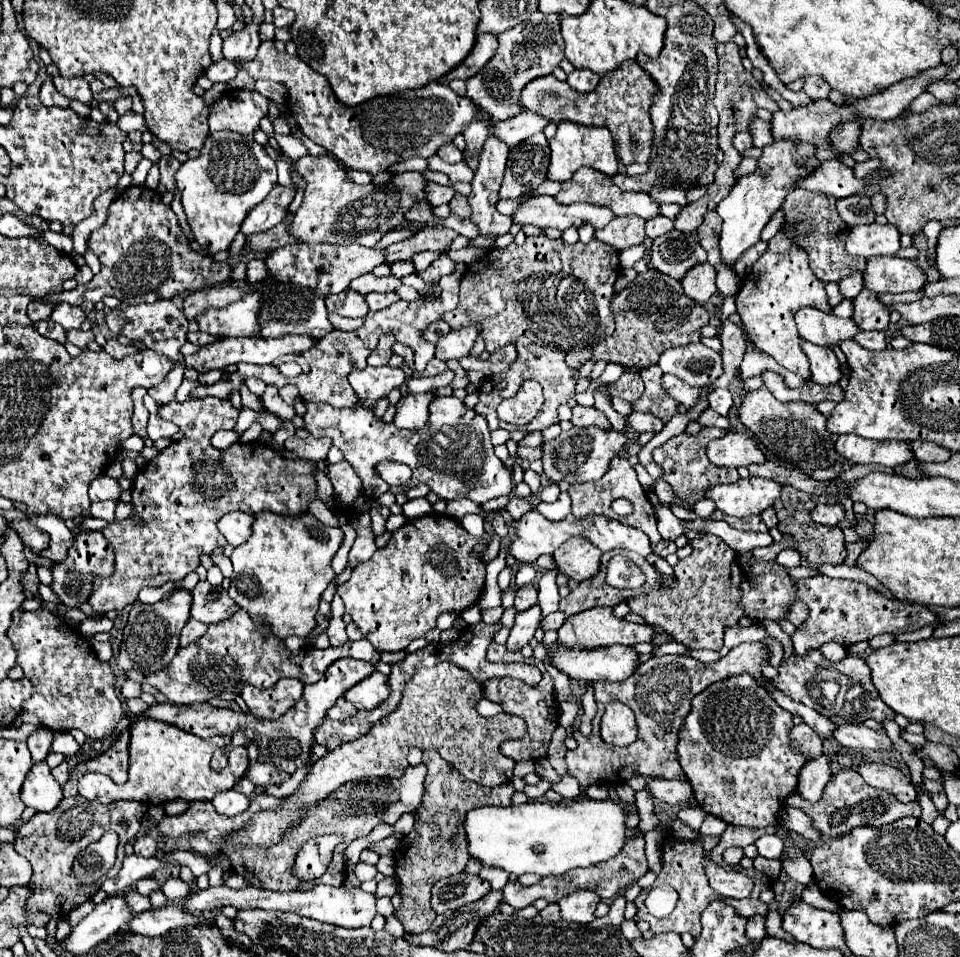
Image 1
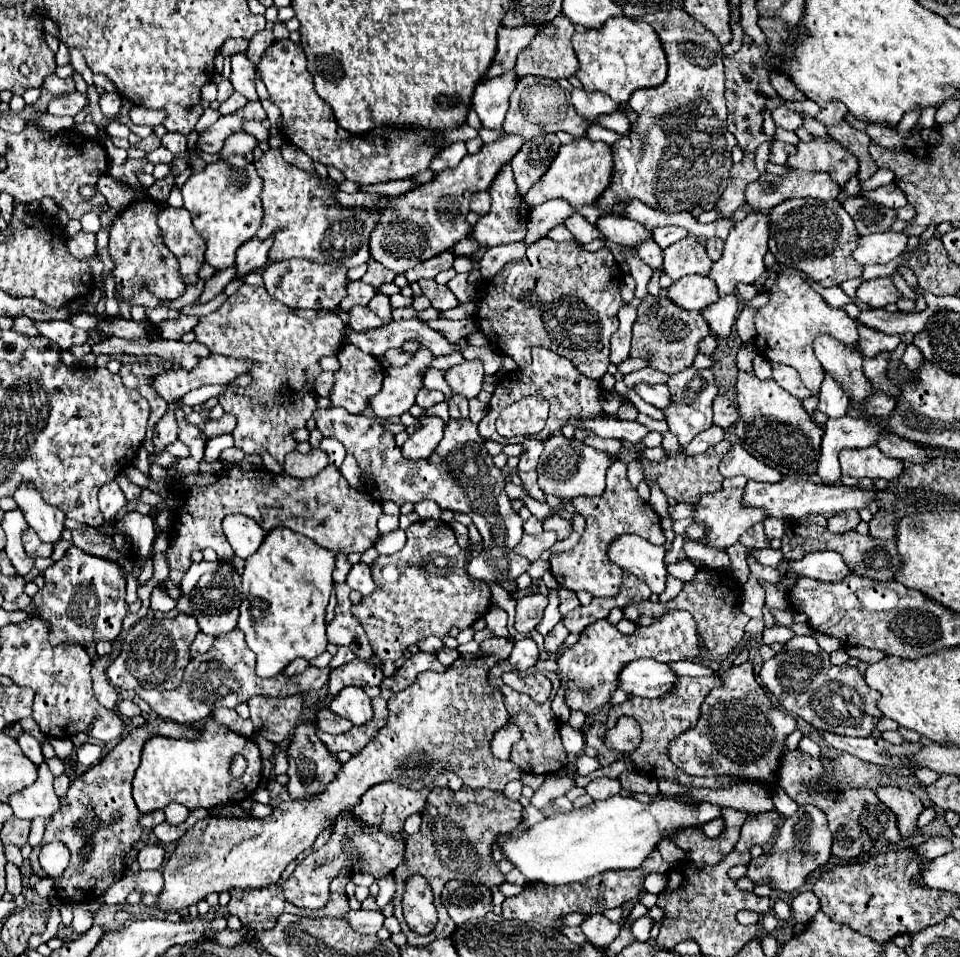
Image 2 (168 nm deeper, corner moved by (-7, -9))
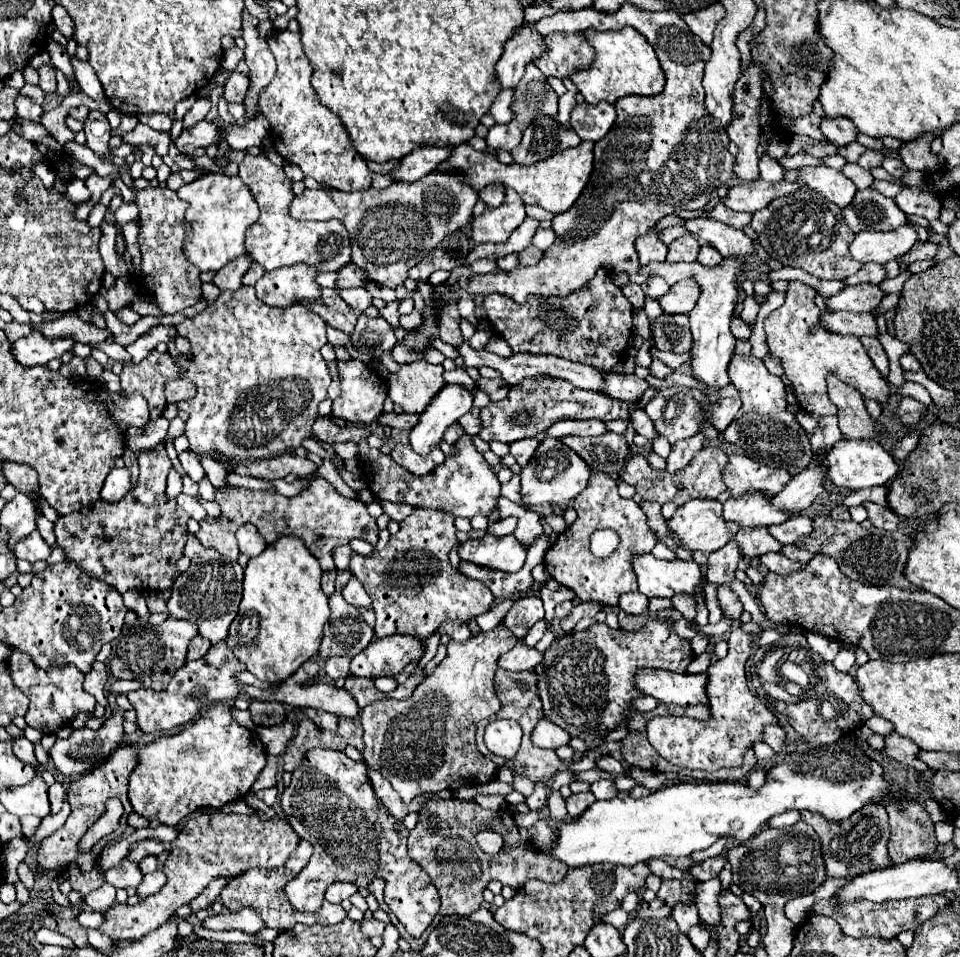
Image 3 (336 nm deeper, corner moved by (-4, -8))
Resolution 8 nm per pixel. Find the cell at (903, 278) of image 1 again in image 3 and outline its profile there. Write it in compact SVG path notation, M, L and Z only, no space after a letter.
M862 283L854 287L846 287L840 293L832 295L826 299L828 311L848 311L848 313L868 313L874 311L884 293L880 291L878 285L872 283Z

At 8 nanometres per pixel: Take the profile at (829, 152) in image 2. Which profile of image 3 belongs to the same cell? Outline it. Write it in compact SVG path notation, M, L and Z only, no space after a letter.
M804 167L798 177L806 187L820 193L824 199L836 203L840 209L848 207L854 199L856 185L836 169L828 167Z

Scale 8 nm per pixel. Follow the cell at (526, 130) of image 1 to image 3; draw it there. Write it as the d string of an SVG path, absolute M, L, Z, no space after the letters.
M432 171L432 173L428 173L426 177L422 177L422 179L416 181L416 183L392 183L390 187L386 187L386 189L382 189L382 191L376 191L376 189L362 189L360 193L344 193L344 191L336 191L336 189L306 189L302 195L294 197L294 201L292 201L292 205L290 205L290 215L292 215L294 219L300 219L300 221L302 221L302 219L338 219L338 221L342 221L342 225L348 229L348 235L352 237L352 263L358 265L360 269L364 269L364 273L368 273L368 279L370 279L370 281L396 289L398 285L402 285L402 283L406 281L410 267L414 267L416 263L420 263L422 257L424 257L430 249L434 249L446 235L450 235L450 233L458 231L458 229L462 229L462 227L472 219L472 207L474 207L476 201L478 201L478 193L476 193L472 187L468 187L466 183L462 183L462 177L460 177L458 173Z

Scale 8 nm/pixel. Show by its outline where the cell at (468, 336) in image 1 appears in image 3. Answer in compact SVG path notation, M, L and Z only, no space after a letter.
M444 385L428 409L418 417L408 441L418 455L428 455L434 445L440 445L446 429L456 423L472 407L472 391L460 385Z

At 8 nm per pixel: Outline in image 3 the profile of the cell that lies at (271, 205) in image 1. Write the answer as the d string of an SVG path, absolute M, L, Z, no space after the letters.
M242 255L238 257L236 261L230 261L224 269L220 269L220 273L214 275L212 283L220 289L220 291L226 291L226 289L240 289L242 287L242 275L246 273L248 269L248 257Z

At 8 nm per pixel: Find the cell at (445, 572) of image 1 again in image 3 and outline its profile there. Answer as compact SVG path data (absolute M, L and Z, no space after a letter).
M414 509L404 521L400 521L400 531L390 537L388 545L380 551L372 551L370 555L352 553L350 557L350 573L364 585L366 593L372 597L374 613L376 613L376 637L388 635L418 635L420 639L430 637L444 621L470 621L484 611L488 611L494 603L490 589L482 581L474 581L450 567L448 553L458 543L454 517L436 511L436 509Z

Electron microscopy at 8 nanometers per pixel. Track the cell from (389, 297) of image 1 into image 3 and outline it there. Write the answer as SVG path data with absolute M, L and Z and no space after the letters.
M360 287L360 289L342 289L338 293L356 311L364 311L366 307L372 305L372 297L370 297L370 293L364 287Z

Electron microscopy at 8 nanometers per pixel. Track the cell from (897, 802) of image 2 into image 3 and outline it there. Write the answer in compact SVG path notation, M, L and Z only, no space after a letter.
M906 799L902 805L902 801L894 801L894 805L886 805L886 811L892 829L888 853L896 865L934 855L938 847L934 823L920 803Z

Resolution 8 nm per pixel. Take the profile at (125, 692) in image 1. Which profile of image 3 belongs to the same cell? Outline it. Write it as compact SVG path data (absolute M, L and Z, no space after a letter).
M114 713L112 717L104 719L104 723L100 725L98 731L94 729L88 729L88 727L82 727L82 729L74 729L72 735L68 739L56 739L56 743L48 749L48 755L54 763L54 767L70 777L70 775L84 775L84 773L90 773L94 767L98 767L100 763L104 763L122 743L122 715L120 713Z

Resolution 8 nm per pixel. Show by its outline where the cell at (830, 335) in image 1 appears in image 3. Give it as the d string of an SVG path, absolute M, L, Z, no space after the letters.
M828 377L828 395L838 407L838 427L844 439L876 439L880 435L880 425L870 419L864 401L854 387L840 383L836 377Z

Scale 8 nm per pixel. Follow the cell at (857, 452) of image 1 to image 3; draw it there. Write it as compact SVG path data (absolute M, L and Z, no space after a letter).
M842 439L838 441L828 457L828 479L844 489L866 489L866 487L876 487L876 485L886 485L898 475L898 465L892 459L892 455L878 445L876 441L856 441L856 439Z

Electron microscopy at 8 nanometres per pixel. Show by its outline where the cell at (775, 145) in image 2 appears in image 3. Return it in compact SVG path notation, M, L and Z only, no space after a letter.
M800 151L798 155L794 157L782 157L780 159L780 165L784 169L802 169L802 167L810 167L810 165L824 165L822 159L816 159L816 157L810 157L808 153Z

